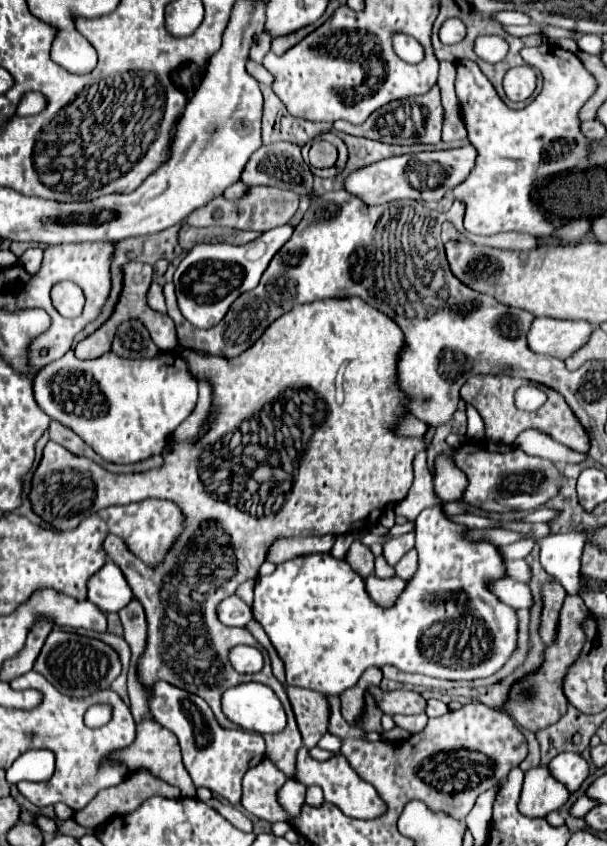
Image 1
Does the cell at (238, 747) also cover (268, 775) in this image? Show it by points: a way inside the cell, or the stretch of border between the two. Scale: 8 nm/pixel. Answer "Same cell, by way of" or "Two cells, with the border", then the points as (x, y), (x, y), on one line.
Two cells, with the border (240, 807), (243, 796), (243, 777), (249, 769), (256, 767), (266, 758)

